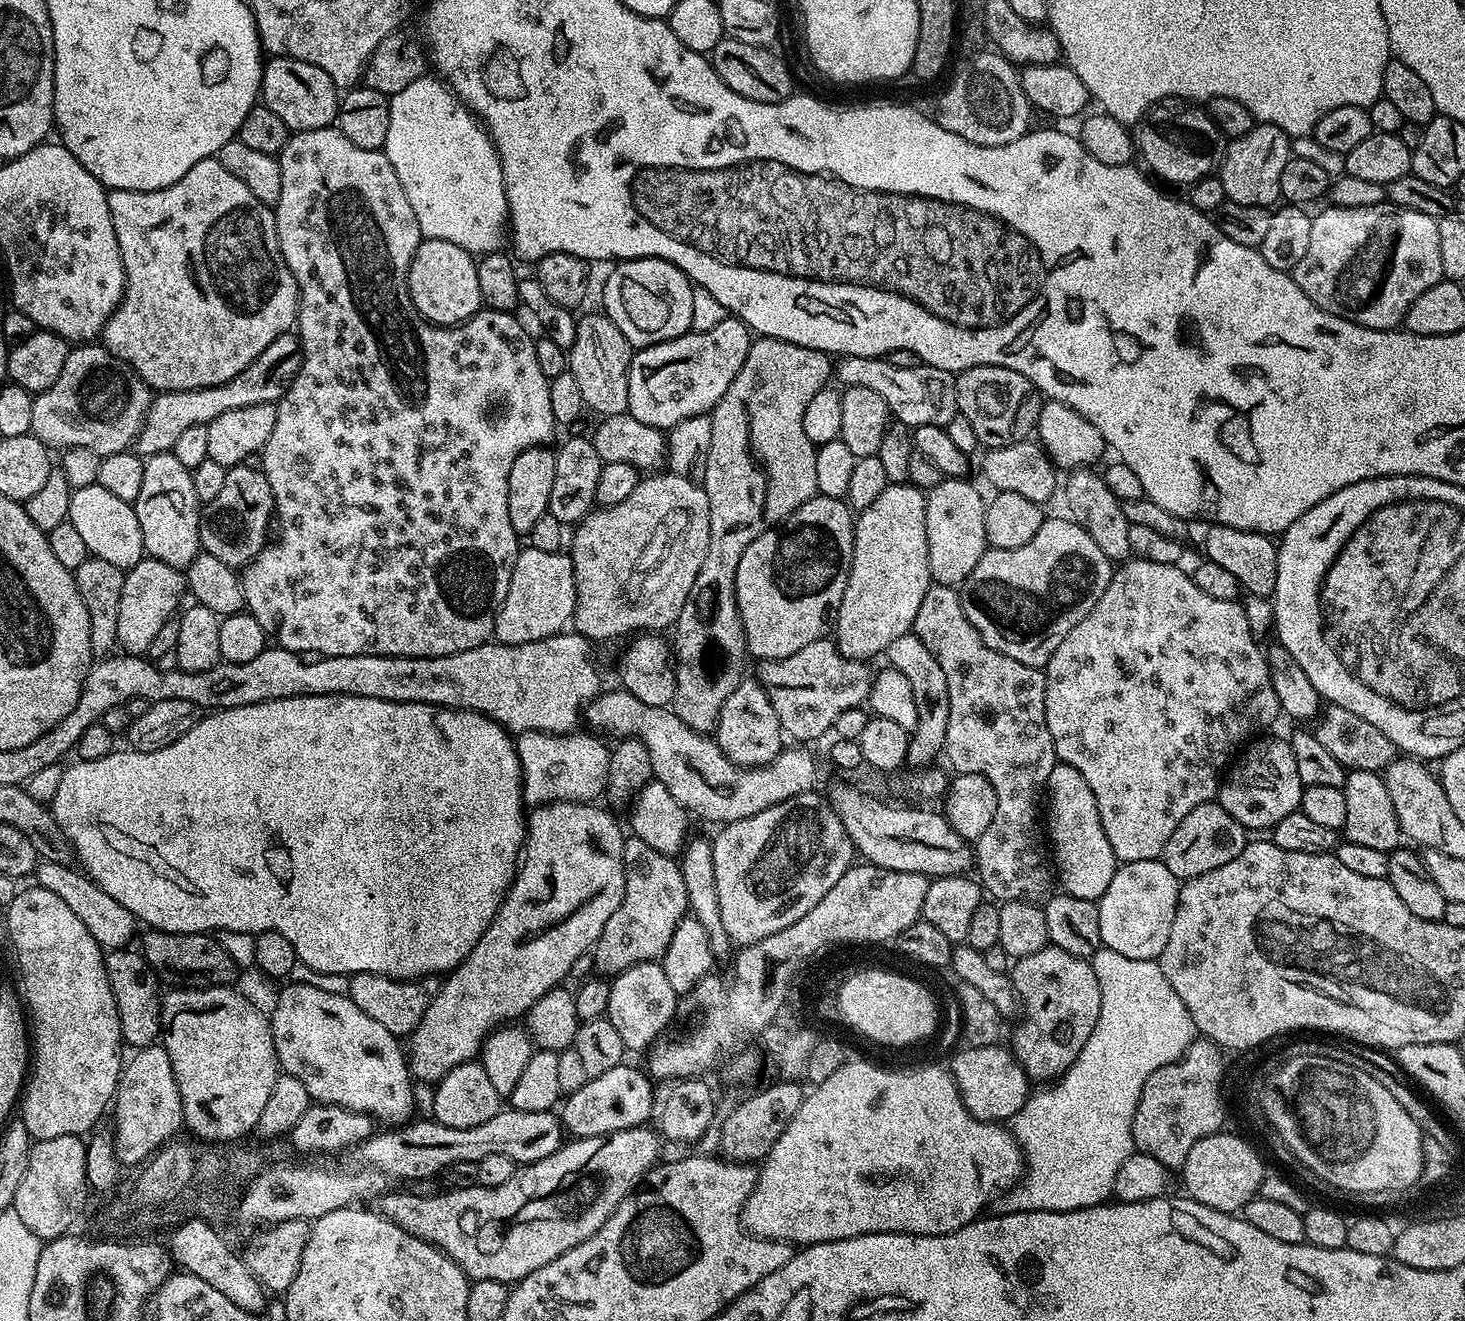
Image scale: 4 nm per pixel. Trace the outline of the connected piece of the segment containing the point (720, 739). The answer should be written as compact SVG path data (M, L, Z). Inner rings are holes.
M741 679L734 694L726 698L714 729L714 739L722 754L726 754L730 762L742 768L761 767L770 763L782 751L782 729L778 722L778 714L759 679Z

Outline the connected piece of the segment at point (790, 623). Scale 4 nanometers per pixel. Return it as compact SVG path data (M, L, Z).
M819 494L810 497L794 514L790 514L775 528L766 530L766 534L758 534L750 546L746 546L746 554L742 554L742 562L738 562L738 574L736 575L736 605L740 611L740 621L744 627L744 643L747 651L757 656L757 661L781 660L790 658L790 654L798 654L802 646L810 646L810 642L823 640L833 631L836 611L842 602L842 594L846 590L846 582L850 578L850 566L852 565L852 555L854 554L854 523L853 509L838 496L821 496Z

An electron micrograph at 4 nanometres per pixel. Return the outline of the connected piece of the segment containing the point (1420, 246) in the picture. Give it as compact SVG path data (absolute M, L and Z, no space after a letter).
M1387 202L1357 208L1327 207L1312 216L1310 246L1302 262L1290 273L1292 279L1302 294L1310 297L1323 312L1367 328L1399 329L1414 298L1426 294L1443 277L1438 220L1430 218L1430 214L1418 214L1418 210L1406 210Z

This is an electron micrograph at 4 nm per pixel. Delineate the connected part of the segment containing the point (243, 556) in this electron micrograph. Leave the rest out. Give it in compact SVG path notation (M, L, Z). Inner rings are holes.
M245 462L228 469L222 491L209 504L203 505L200 514L201 549L237 570L243 569L265 548L269 539L268 523L274 520L276 500L272 496L270 482L259 467L252 466Z

